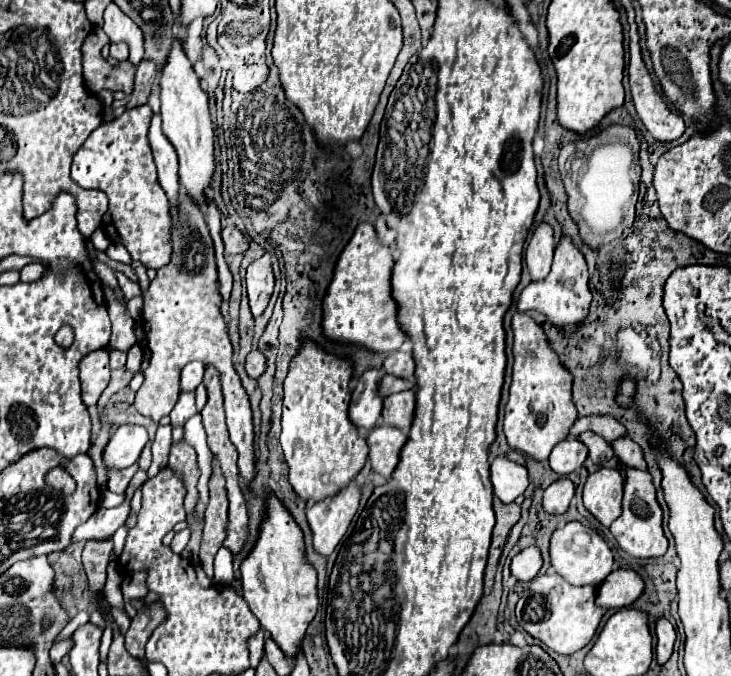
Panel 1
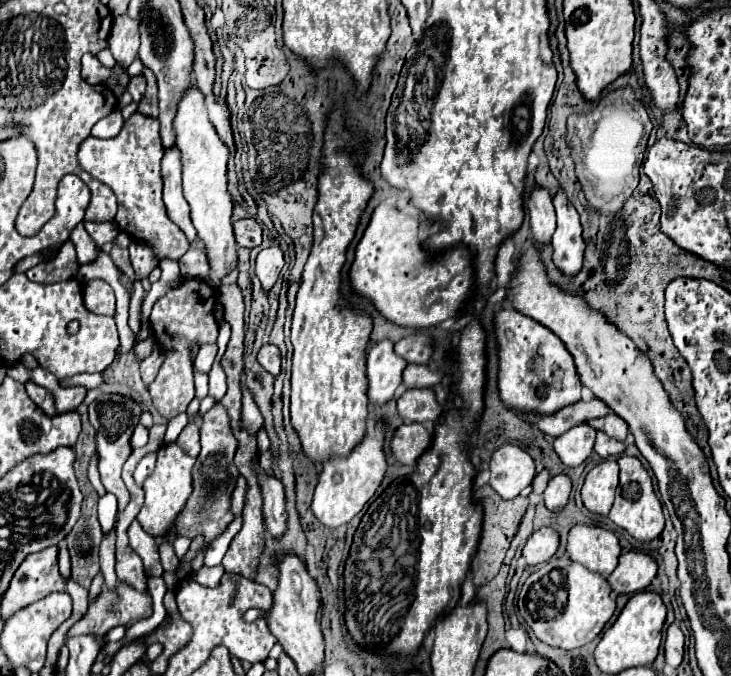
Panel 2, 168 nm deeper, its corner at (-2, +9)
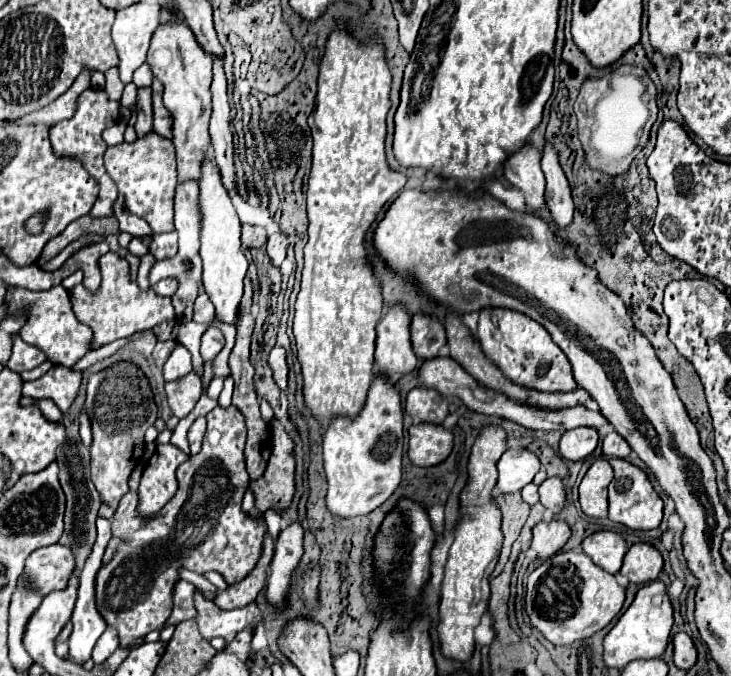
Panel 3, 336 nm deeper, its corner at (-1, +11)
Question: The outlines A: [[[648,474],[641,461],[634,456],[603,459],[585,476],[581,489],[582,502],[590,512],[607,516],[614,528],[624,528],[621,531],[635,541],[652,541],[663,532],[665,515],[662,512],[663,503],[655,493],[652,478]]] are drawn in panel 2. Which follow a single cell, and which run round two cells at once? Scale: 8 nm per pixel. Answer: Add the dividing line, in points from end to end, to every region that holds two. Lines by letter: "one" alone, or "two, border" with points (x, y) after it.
A: two, border (616, 458), (618, 483), (614, 490), (613, 502), (607, 517)

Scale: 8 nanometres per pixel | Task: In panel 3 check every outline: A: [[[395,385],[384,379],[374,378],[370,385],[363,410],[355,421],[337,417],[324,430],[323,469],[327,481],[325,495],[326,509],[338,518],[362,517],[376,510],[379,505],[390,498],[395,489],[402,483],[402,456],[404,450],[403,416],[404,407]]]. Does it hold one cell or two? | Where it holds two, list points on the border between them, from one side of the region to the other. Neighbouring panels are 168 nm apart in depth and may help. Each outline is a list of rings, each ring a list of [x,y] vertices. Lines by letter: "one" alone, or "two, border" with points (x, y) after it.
A: one

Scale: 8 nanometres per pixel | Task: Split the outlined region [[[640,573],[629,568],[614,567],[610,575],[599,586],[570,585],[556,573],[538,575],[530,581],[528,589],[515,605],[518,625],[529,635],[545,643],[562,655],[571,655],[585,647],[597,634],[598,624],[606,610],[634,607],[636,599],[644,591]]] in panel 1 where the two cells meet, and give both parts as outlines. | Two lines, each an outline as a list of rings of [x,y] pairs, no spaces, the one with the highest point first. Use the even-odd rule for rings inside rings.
[[[614,567],[604,582],[597,586],[595,602],[605,610],[634,607],[644,591],[640,573],[629,568]]]
[[[556,573],[538,575],[530,581],[526,593],[521,594],[515,605],[518,625],[556,653],[571,655],[585,647],[597,634],[598,624],[606,611],[595,602],[596,588],[593,585],[570,585]]]

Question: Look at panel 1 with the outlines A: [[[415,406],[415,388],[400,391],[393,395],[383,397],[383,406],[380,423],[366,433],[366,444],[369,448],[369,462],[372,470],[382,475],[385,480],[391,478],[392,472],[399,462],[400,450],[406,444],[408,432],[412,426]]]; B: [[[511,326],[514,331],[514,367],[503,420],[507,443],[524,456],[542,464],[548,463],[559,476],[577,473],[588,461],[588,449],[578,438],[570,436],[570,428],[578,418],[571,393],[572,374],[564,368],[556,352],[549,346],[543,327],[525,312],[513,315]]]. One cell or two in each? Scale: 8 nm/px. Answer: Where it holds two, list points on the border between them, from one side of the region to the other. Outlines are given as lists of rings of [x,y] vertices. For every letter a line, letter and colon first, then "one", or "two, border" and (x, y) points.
A: two, border (381, 422), (404, 430), (407, 433)
B: two, border (569, 437), (560, 440), (551, 449), (548, 455), (548, 462)

